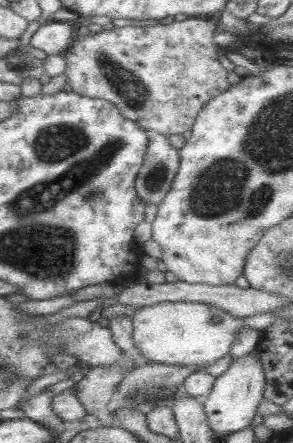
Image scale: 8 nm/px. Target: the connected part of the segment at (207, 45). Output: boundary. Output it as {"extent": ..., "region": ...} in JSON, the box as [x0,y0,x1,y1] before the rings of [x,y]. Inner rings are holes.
{"extent":[61,18,228,135],"region":[[[185,18],[182,21],[166,20],[160,25],[123,27],[114,26],[96,34],[75,36],[61,55],[66,63],[65,83],[72,93],[103,99],[112,103],[126,119],[137,123],[149,133],[160,135],[181,135],[193,124],[196,114],[206,101],[228,89],[227,70],[218,62],[218,46],[212,42],[212,35],[218,31],[215,18]]]}

